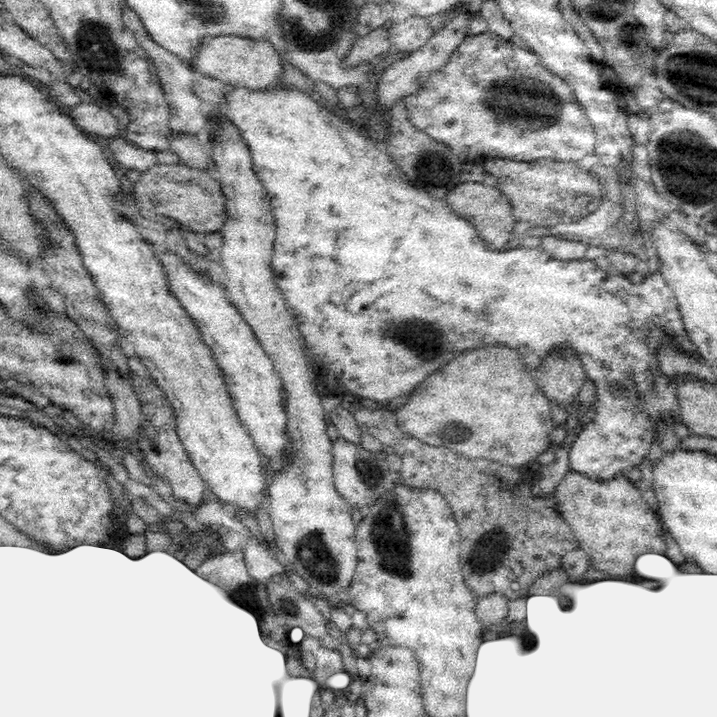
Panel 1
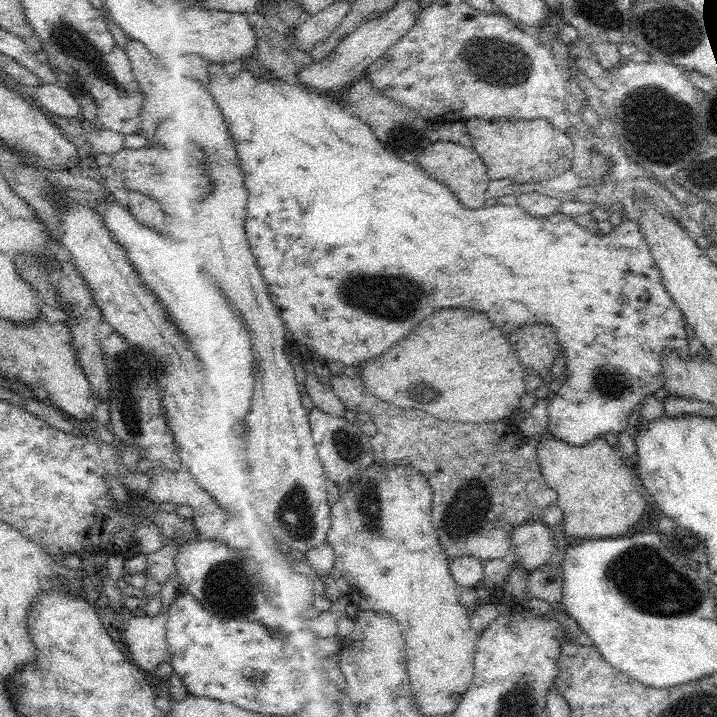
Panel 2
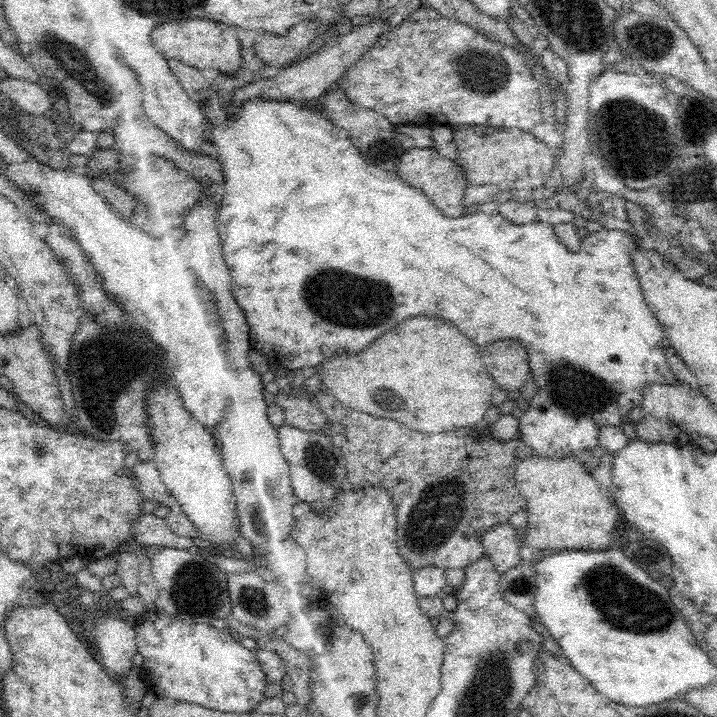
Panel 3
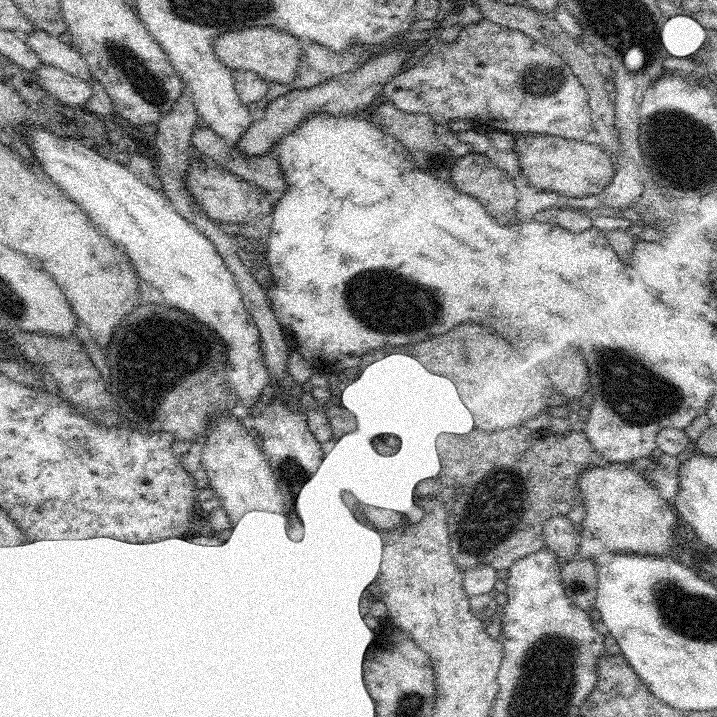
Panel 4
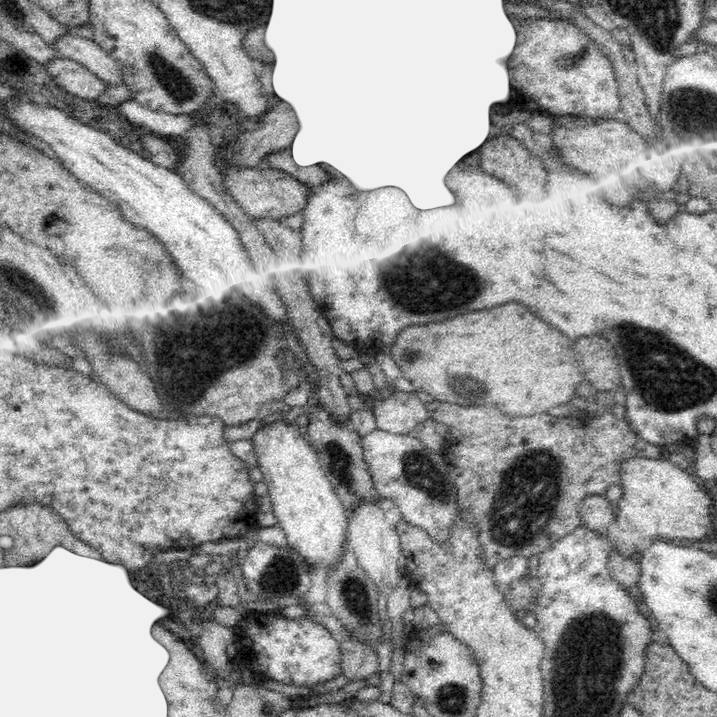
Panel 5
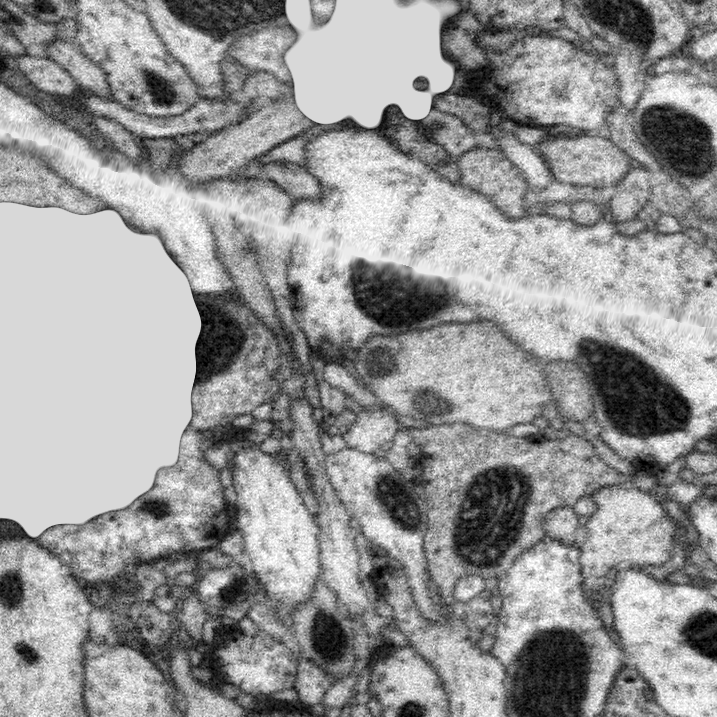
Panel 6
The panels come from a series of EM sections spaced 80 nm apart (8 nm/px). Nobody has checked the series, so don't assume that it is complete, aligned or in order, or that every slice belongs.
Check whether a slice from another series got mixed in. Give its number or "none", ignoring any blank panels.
none

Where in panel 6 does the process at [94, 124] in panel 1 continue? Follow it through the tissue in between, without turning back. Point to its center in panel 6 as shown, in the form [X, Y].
[49, 76]

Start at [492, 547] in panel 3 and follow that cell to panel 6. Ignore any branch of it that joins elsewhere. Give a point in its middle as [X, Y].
[562, 524]

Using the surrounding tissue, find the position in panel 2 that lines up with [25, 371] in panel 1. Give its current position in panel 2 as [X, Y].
[1, 356]

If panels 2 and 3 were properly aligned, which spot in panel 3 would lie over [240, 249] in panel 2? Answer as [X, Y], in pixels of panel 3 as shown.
[212, 253]

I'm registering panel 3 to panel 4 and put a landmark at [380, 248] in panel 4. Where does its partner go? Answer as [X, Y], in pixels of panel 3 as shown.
[331, 242]

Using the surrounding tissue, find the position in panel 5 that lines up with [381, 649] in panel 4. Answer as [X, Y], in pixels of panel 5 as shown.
[420, 640]

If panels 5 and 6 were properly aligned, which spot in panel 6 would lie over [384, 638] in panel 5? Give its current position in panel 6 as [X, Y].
[345, 652]

